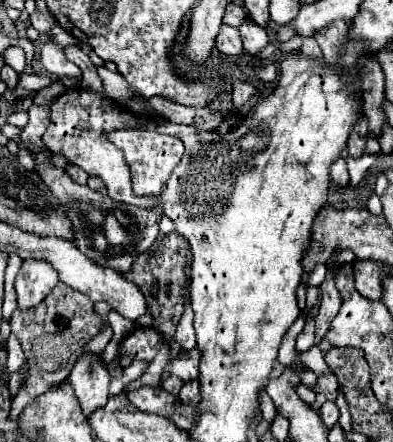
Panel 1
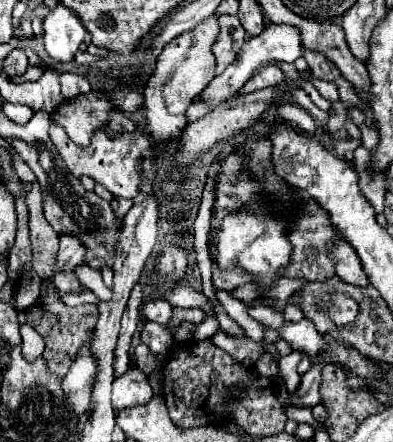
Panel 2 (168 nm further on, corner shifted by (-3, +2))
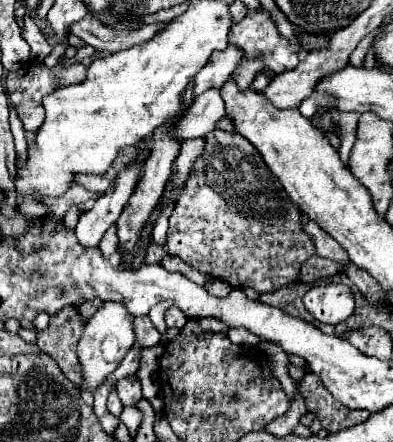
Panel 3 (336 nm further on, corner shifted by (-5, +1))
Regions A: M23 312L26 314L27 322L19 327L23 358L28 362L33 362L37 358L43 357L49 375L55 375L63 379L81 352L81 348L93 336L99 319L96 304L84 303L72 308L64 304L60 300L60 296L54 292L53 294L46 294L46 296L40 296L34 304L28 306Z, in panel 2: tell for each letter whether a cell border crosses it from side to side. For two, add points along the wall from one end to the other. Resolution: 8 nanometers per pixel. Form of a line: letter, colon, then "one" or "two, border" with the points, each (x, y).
A: two, border (27, 322), (43, 340), (42, 356)

